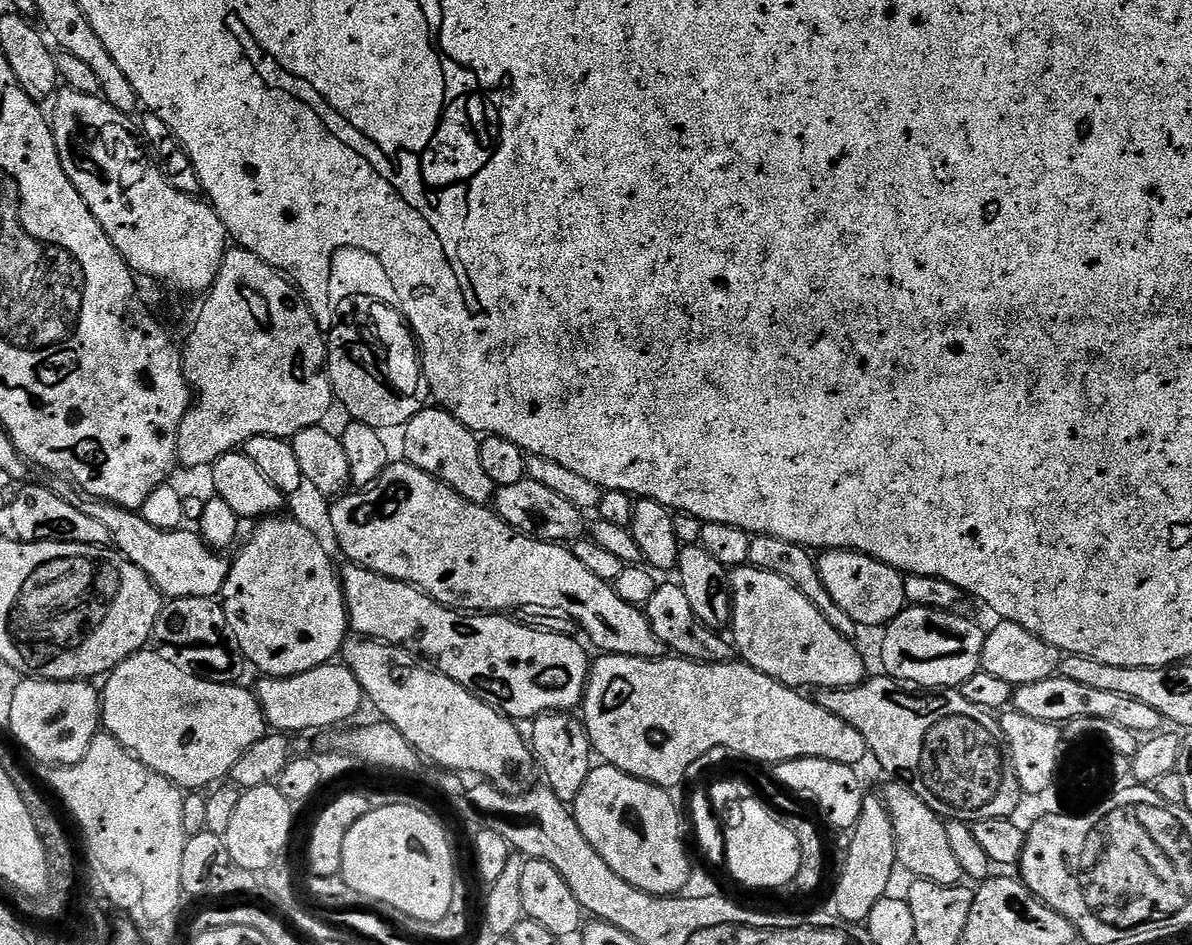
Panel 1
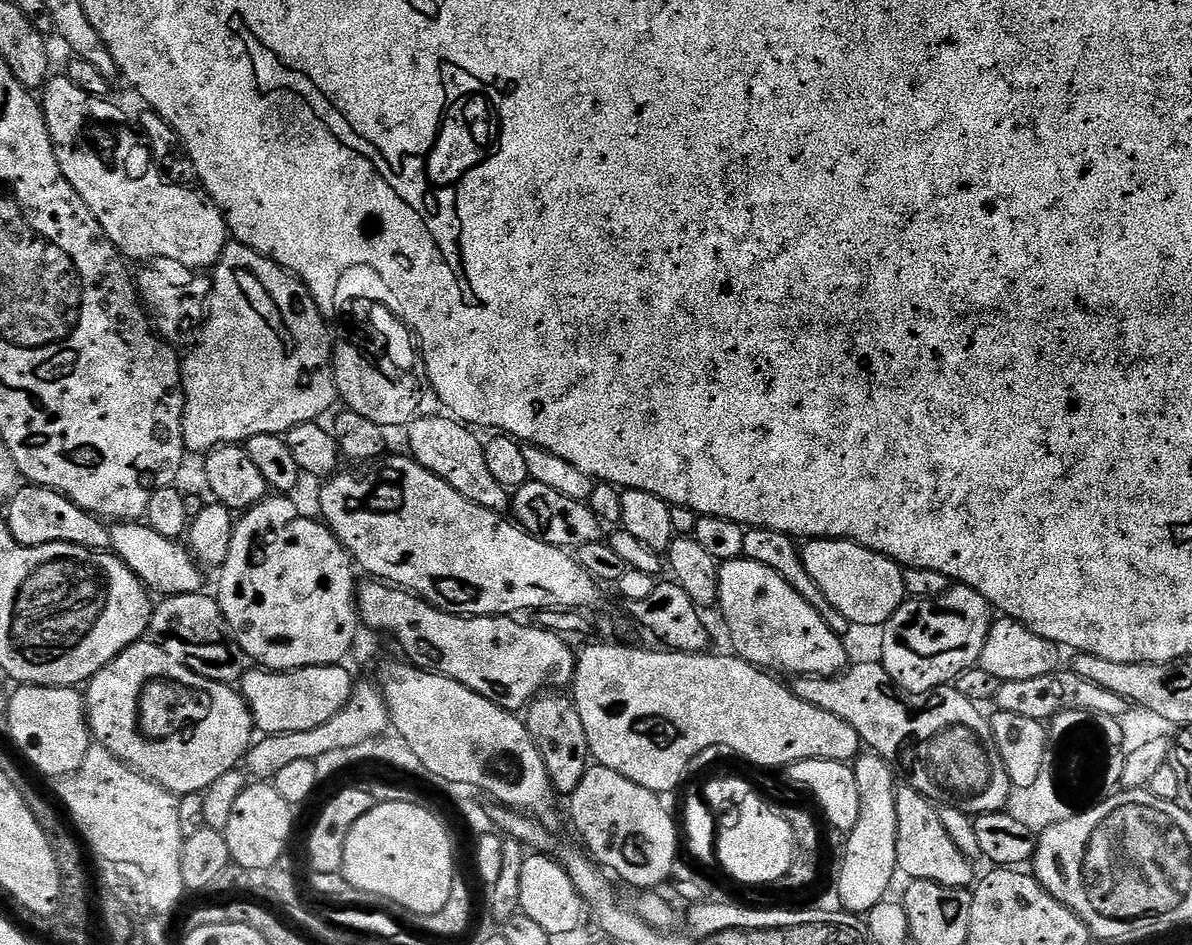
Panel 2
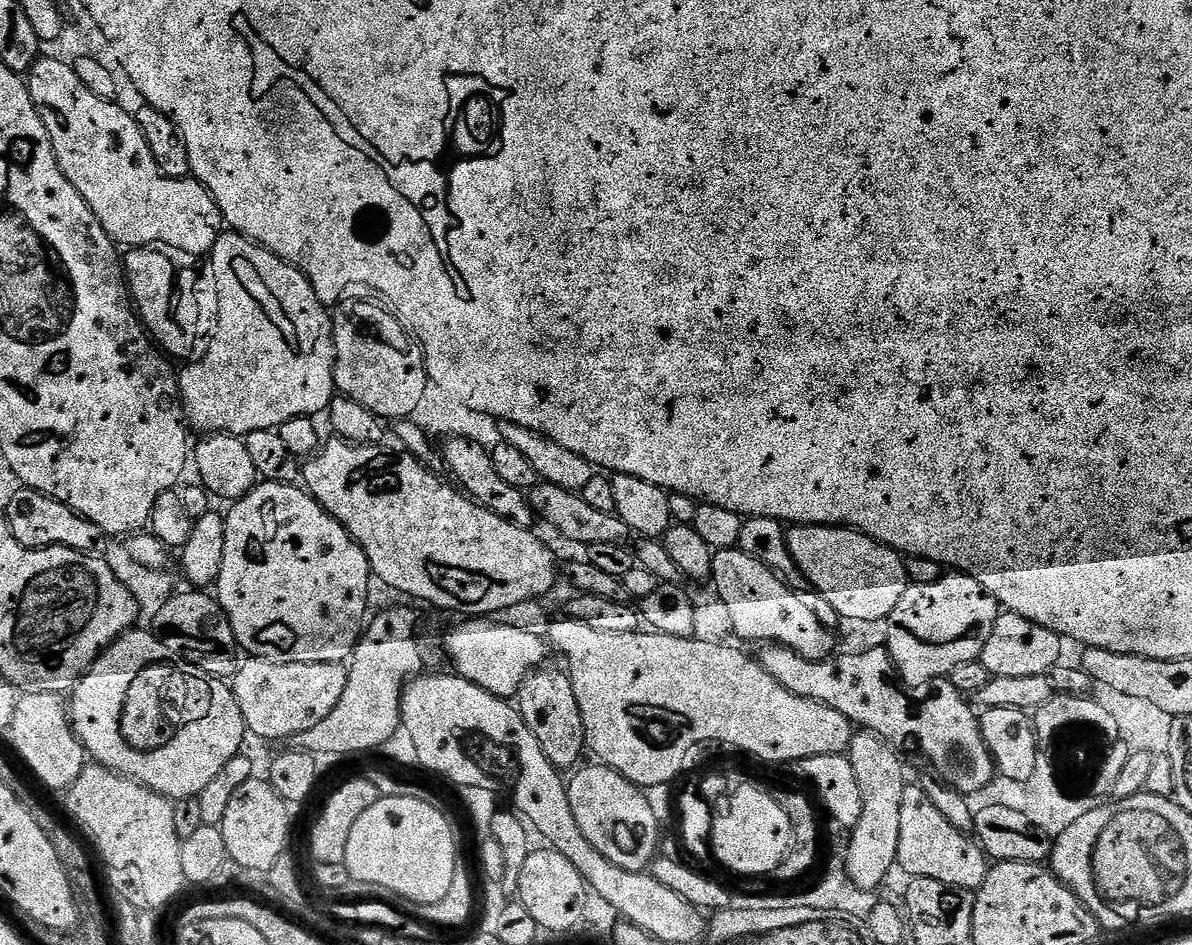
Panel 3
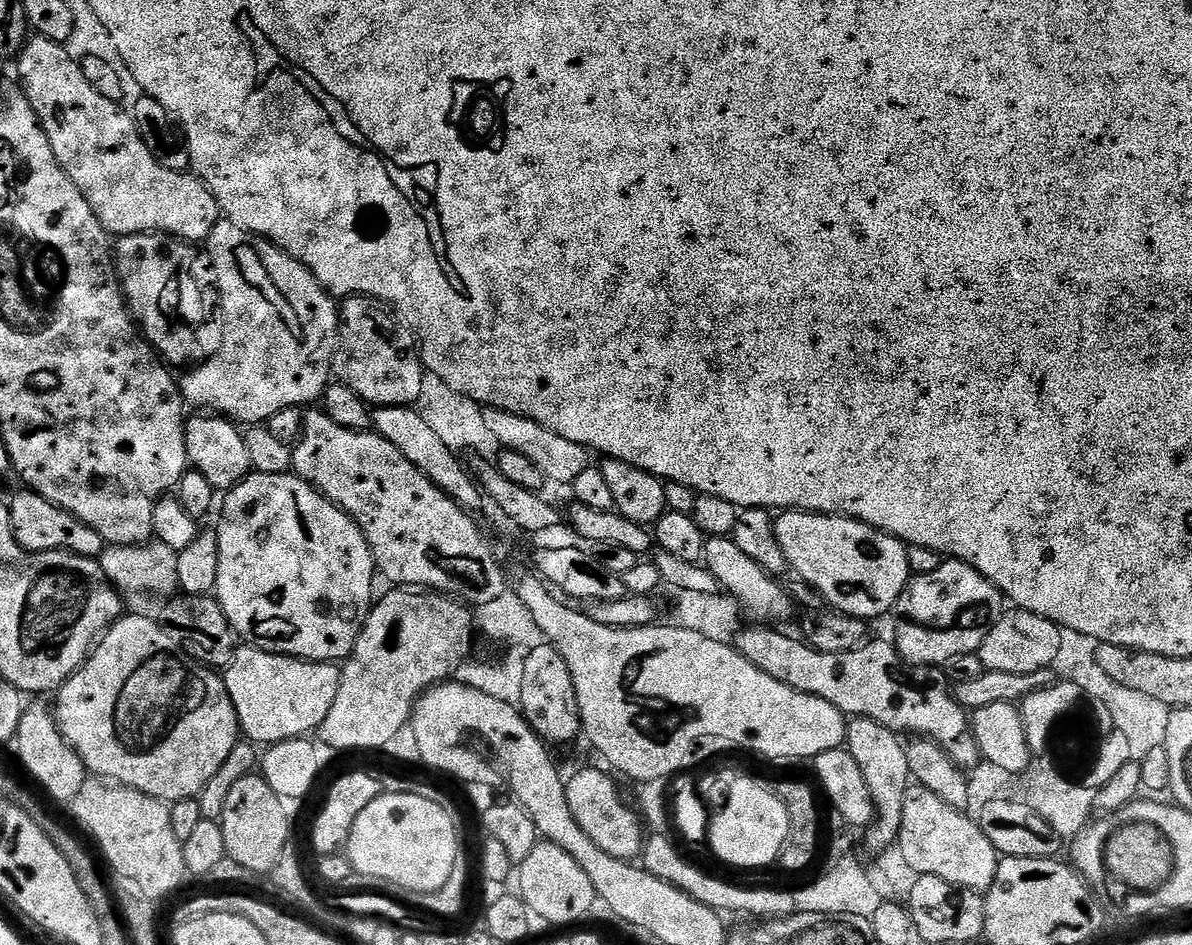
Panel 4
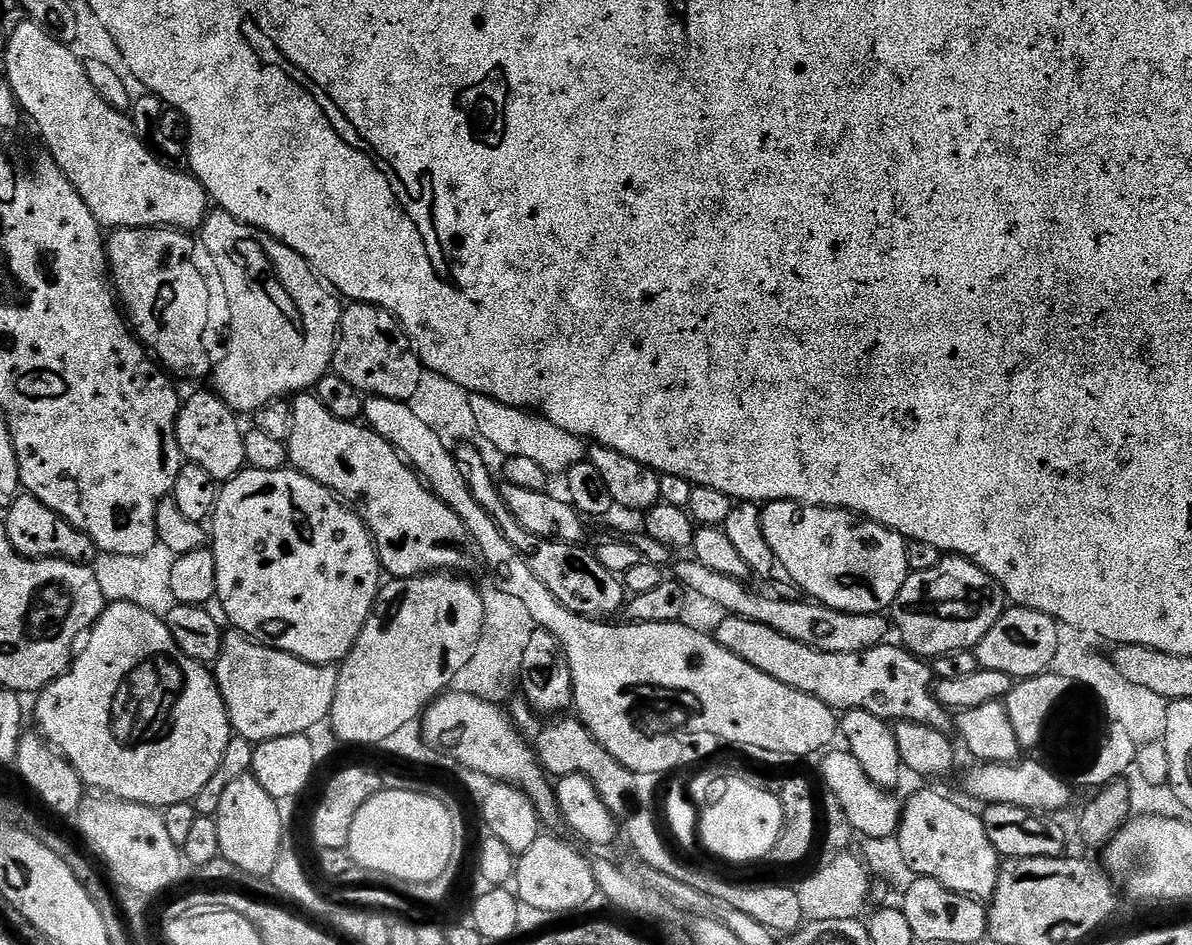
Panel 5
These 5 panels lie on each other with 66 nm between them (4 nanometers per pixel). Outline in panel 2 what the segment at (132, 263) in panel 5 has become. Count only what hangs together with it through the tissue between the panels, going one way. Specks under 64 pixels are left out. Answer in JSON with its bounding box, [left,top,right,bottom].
[136,259,211,342]

